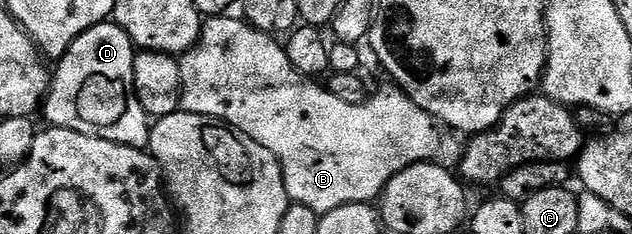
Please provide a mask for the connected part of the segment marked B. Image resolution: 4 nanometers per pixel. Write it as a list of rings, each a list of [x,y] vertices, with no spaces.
[[[219,16],[205,19],[202,23],[202,35],[198,37],[198,43],[185,54],[181,55],[182,63],[182,104],[181,109],[187,114],[199,114],[215,118],[221,122],[227,122],[230,126],[235,126],[240,132],[252,136],[265,150],[280,164],[286,194],[293,204],[304,204],[304,208],[312,208],[320,216],[332,212],[332,208],[340,208],[340,204],[356,204],[357,202],[373,203],[375,199],[385,190],[386,185],[404,168],[408,168],[414,162],[428,162],[435,157],[438,150],[438,130],[435,119],[431,118],[424,108],[420,108],[410,99],[397,85],[389,84],[383,90],[378,90],[369,95],[366,101],[360,104],[348,104],[344,100],[339,100],[332,96],[332,92],[325,85],[319,84],[313,78],[305,78],[296,68],[292,68],[292,60],[288,60],[285,45],[277,37],[260,32],[255,26],[241,17]]]

